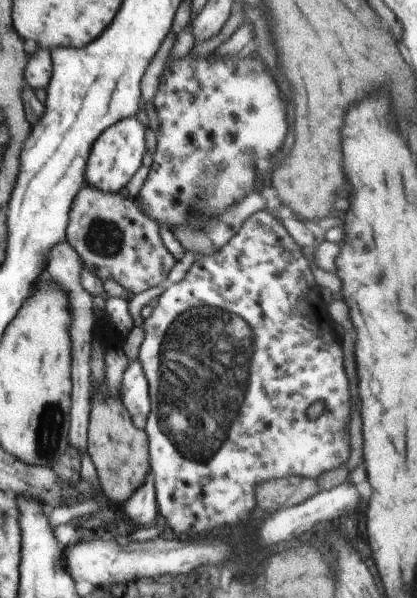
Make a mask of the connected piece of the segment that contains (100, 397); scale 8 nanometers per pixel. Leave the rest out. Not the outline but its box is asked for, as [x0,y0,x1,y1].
[87,381,150,501]

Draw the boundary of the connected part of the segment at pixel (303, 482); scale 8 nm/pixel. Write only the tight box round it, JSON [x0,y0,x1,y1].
[255,476,316,513]

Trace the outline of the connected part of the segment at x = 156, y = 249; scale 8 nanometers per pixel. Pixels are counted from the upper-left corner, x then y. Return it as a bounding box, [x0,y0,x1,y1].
[66,183,178,295]

